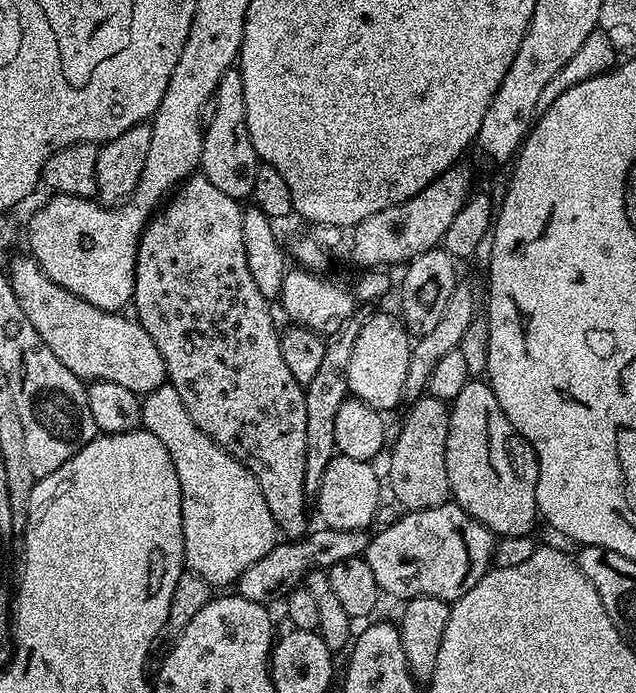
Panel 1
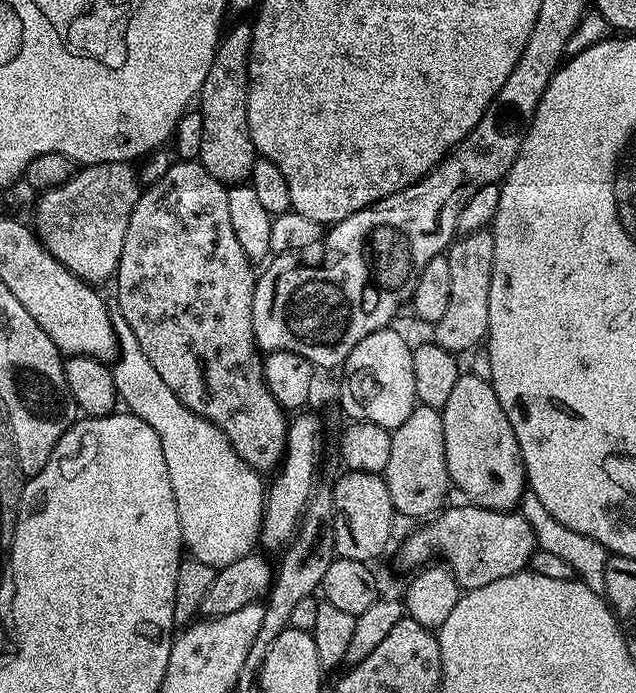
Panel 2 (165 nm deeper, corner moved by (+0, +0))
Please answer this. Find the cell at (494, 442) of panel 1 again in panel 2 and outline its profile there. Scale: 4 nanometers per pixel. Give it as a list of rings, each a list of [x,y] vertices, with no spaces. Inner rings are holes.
[[[480,374],[460,376],[440,417],[449,481],[467,499],[469,496],[475,507],[499,512],[515,509],[526,488],[524,459],[520,457],[510,418],[506,418],[506,410],[502,410],[502,402],[494,394],[491,379]]]

